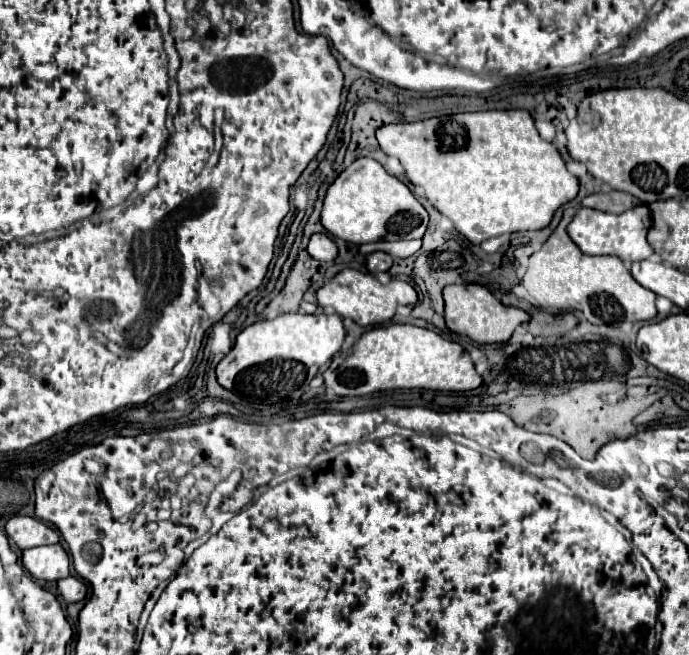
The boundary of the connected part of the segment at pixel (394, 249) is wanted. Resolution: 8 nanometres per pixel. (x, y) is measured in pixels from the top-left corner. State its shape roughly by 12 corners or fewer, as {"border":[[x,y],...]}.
{"border":[[421,240],[377,241],[359,245],[359,253],[385,251],[391,257],[411,257]]}

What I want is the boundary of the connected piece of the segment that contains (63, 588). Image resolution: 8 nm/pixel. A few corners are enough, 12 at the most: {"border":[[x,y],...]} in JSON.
{"border":[[77,577],[57,581],[57,589],[67,603],[85,599],[87,587]]}

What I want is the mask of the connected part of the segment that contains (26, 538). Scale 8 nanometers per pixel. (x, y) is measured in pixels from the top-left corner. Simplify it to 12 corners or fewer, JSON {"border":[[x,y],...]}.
{"border":[[13,515],[5,531],[19,549],[59,543],[35,517]]}

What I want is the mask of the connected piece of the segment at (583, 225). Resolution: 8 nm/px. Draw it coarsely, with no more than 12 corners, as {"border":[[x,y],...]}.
{"border":[[647,205],[619,215],[581,207],[567,235],[629,267],[653,257]]}

